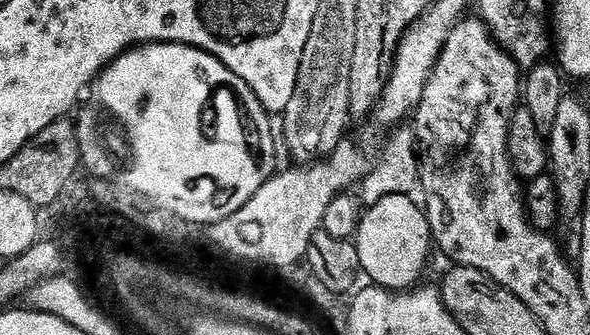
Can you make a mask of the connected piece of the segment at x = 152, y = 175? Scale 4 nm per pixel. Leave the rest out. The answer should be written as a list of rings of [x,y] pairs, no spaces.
[[[184,42],[134,46],[103,70],[95,83],[95,97],[103,100],[105,110],[118,118],[114,119],[127,128],[133,141],[135,156],[132,166],[124,171],[124,185],[202,228],[231,216],[231,212],[239,212],[261,187],[257,183],[259,166],[253,166],[253,158],[249,158],[241,146],[229,150],[229,146],[221,146],[221,142],[209,146],[209,142],[201,138],[201,106],[205,106],[205,94],[209,94],[217,82],[229,86],[229,90],[237,90],[241,102],[249,106],[253,130],[265,138],[265,142],[261,142],[261,146],[265,146],[265,158],[279,154],[279,142],[269,123],[271,115],[259,104],[255,92],[218,58]]]

